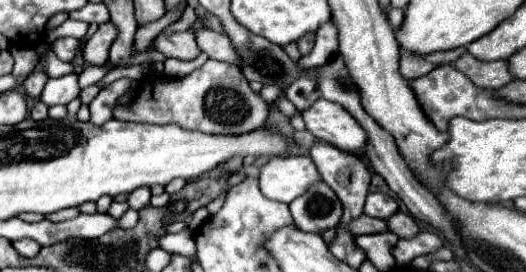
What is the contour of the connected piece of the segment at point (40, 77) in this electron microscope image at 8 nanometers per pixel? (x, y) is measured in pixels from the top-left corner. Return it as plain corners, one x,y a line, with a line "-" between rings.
35,68
35,70
27,76
27,80
23,82
25,92
27,92
29,96
37,98
37,96
43,92
43,86
45,86
47,78
49,78
49,76
45,74
45,70
43,70
43,68

